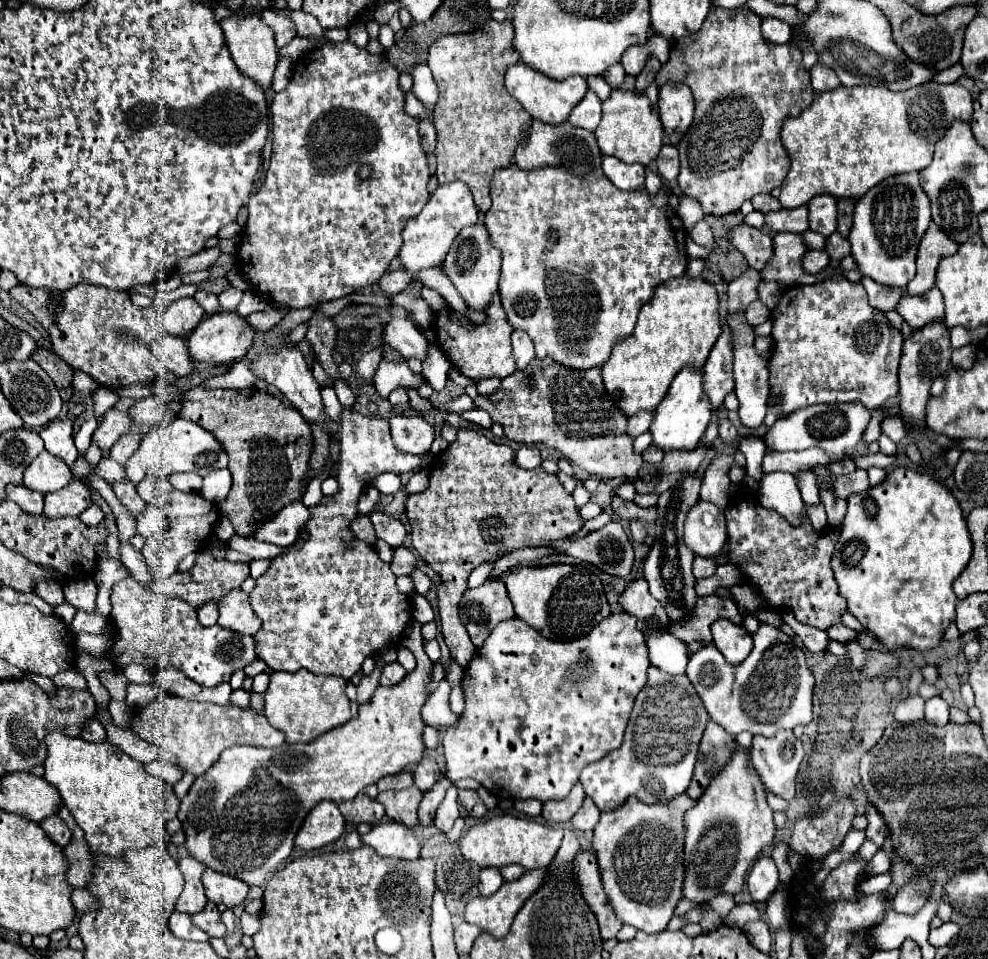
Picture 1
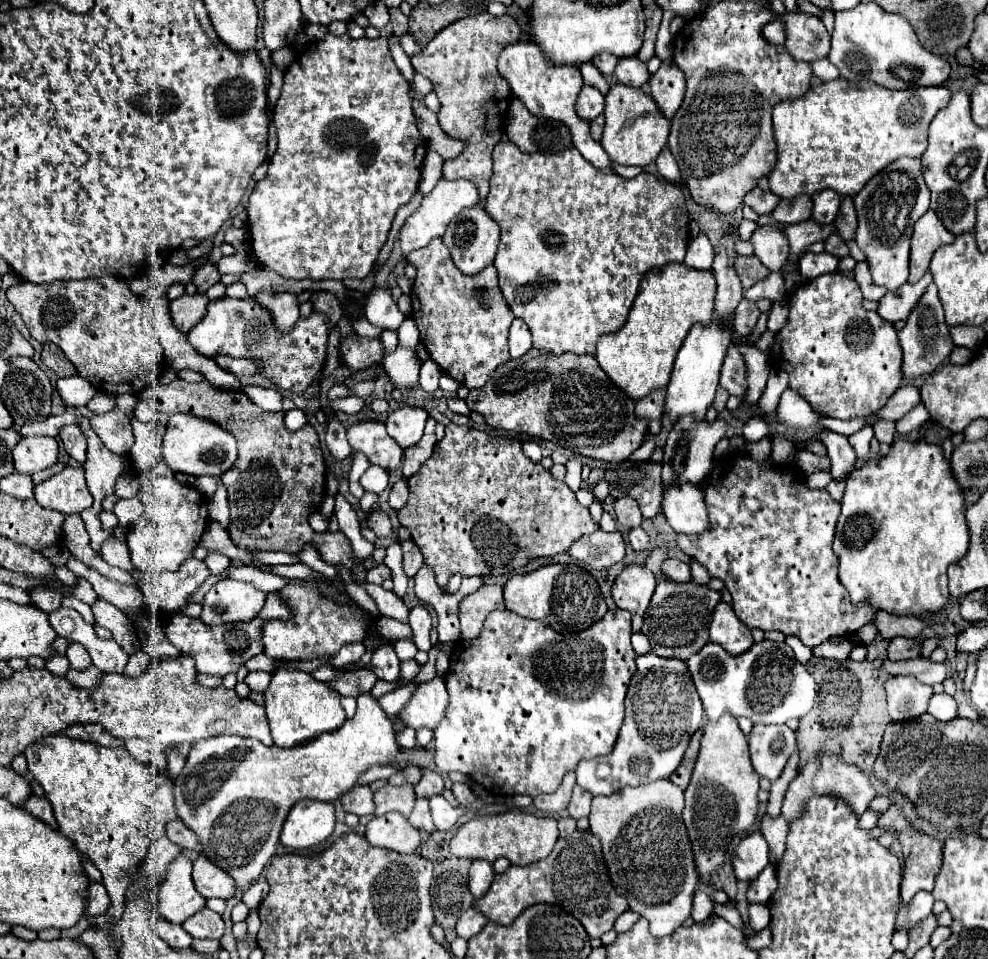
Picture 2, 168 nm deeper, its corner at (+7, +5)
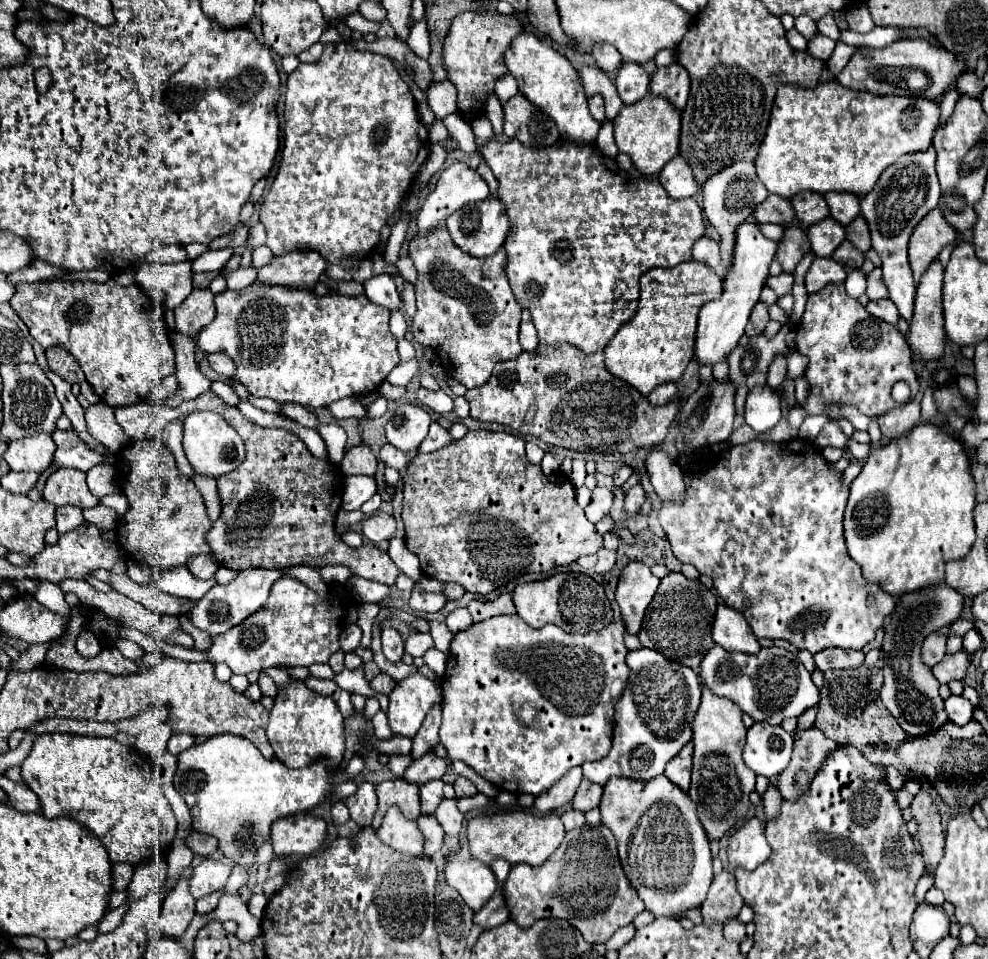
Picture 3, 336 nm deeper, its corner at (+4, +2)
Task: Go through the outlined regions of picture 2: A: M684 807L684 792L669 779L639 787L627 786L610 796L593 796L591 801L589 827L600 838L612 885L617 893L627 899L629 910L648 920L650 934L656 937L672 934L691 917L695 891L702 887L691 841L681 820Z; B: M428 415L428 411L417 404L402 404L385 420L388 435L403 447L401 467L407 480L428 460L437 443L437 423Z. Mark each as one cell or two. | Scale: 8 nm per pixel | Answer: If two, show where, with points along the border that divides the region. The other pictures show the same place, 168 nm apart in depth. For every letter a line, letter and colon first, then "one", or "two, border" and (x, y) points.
A: one
B: two, border (429, 417), (425, 421), (423, 433), (419, 440), (404, 450)

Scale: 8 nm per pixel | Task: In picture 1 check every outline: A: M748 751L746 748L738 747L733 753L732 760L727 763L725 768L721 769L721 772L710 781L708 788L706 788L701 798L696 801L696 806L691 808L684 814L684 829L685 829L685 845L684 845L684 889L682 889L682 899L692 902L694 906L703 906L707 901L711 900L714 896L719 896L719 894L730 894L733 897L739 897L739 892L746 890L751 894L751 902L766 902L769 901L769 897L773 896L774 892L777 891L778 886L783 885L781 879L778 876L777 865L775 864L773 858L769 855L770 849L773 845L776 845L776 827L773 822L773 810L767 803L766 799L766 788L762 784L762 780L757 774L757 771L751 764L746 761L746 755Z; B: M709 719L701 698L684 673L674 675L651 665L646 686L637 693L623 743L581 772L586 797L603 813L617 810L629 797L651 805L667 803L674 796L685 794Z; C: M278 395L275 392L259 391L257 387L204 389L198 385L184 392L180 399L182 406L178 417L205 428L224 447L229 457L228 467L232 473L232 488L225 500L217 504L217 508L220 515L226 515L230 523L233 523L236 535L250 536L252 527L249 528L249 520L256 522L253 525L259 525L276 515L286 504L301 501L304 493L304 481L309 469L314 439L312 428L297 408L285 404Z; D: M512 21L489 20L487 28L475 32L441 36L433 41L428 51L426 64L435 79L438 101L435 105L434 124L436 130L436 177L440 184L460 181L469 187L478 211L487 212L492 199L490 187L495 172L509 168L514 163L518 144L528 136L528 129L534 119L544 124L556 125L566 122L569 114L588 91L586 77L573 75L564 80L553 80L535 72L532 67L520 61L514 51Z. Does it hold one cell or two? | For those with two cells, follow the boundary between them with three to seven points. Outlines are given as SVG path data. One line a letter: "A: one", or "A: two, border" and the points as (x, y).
A: two, border (766, 852), (750, 867), (745, 876), (745, 889)
B: one
C: one
D: two, border (520, 61), (517, 61), (506, 70), (503, 76), (503, 85), (506, 91), (533, 119)

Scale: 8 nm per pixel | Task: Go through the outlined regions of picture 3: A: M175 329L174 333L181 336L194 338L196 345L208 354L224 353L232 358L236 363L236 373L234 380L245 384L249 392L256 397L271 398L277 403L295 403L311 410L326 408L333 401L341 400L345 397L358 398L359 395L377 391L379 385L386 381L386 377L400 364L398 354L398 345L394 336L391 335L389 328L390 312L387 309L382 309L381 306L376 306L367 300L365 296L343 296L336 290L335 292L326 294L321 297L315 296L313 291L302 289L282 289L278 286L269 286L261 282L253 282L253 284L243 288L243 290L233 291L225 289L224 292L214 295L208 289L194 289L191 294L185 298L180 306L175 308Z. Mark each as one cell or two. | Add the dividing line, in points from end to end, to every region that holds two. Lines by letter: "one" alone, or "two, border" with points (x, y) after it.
A: two, border (215, 295), (213, 298), (214, 318), (198, 333), (195, 339)

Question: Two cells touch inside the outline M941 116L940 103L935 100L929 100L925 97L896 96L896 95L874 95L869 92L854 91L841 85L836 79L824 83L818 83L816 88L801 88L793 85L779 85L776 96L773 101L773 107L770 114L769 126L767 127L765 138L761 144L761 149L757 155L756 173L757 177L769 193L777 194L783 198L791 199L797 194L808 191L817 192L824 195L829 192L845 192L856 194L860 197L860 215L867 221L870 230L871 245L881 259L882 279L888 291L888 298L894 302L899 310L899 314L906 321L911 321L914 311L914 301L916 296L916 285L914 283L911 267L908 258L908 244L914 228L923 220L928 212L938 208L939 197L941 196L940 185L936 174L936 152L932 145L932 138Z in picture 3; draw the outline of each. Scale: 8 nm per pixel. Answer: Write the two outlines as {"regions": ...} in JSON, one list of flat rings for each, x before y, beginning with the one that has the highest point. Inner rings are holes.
{"regions":[[[836,79,818,83,816,88,779,85,773,101,769,126,757,155,757,177,769,193,791,199,808,191,824,195,845,192,863,197,873,190,885,169,906,154,921,153,932,146,932,138,941,116,940,103,925,97,874,95,854,91]],[[933,145,925,152,903,155,881,173,873,190,860,197,860,215,867,221,872,248,881,259,882,279,888,298,894,302,906,321,911,321,916,296,916,285,909,265,908,244,917,224,928,212,938,208,941,192,935,163,936,152]]]}

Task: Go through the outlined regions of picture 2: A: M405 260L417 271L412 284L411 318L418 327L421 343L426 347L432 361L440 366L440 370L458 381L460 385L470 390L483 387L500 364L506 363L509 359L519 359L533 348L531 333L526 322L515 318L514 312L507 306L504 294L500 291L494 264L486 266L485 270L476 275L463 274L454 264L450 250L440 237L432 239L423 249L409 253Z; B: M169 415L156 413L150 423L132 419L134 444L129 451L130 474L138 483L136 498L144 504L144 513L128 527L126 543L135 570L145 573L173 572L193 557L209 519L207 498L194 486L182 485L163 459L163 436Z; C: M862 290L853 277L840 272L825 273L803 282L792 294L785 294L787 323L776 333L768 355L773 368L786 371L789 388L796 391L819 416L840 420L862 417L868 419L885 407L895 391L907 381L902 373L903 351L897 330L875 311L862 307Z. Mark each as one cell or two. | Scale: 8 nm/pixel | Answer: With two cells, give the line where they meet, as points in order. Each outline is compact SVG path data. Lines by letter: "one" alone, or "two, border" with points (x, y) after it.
A: two, border (515, 318), (510, 324), (509, 330), (508, 351), (511, 358)
B: one
C: one

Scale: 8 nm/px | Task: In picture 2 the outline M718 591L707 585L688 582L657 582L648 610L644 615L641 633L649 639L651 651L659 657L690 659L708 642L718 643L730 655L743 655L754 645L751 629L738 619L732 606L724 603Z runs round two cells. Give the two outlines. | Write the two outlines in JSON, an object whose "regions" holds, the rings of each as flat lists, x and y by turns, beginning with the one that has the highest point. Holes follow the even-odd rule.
{"regions":[[[657,582,648,610,644,615,641,633,649,639,651,651,659,657,690,659,709,642,709,626,714,608,722,597,718,591,712,591,707,585,688,582]],[[720,601,712,614,709,642,718,643,730,655,743,655,755,643,750,630,738,619,731,605]]]}

